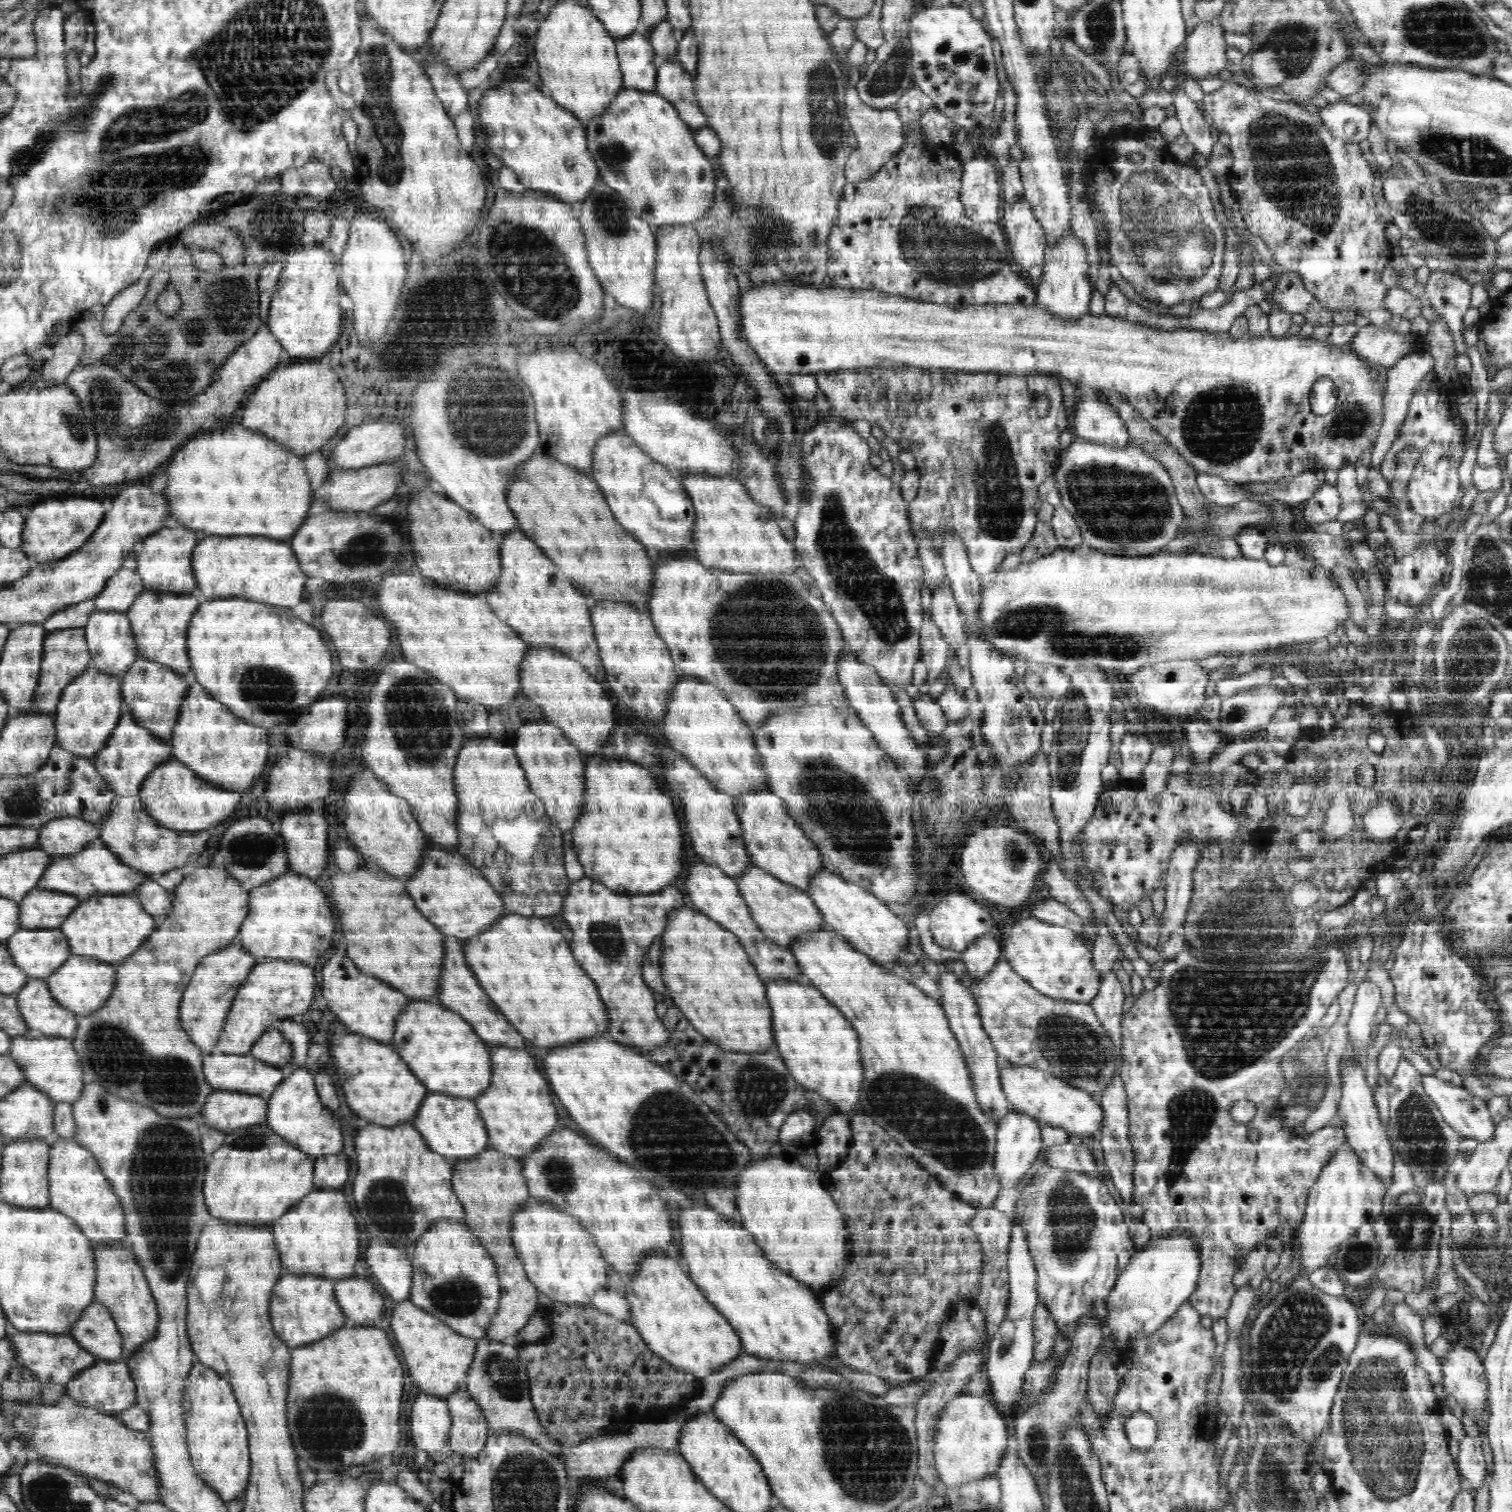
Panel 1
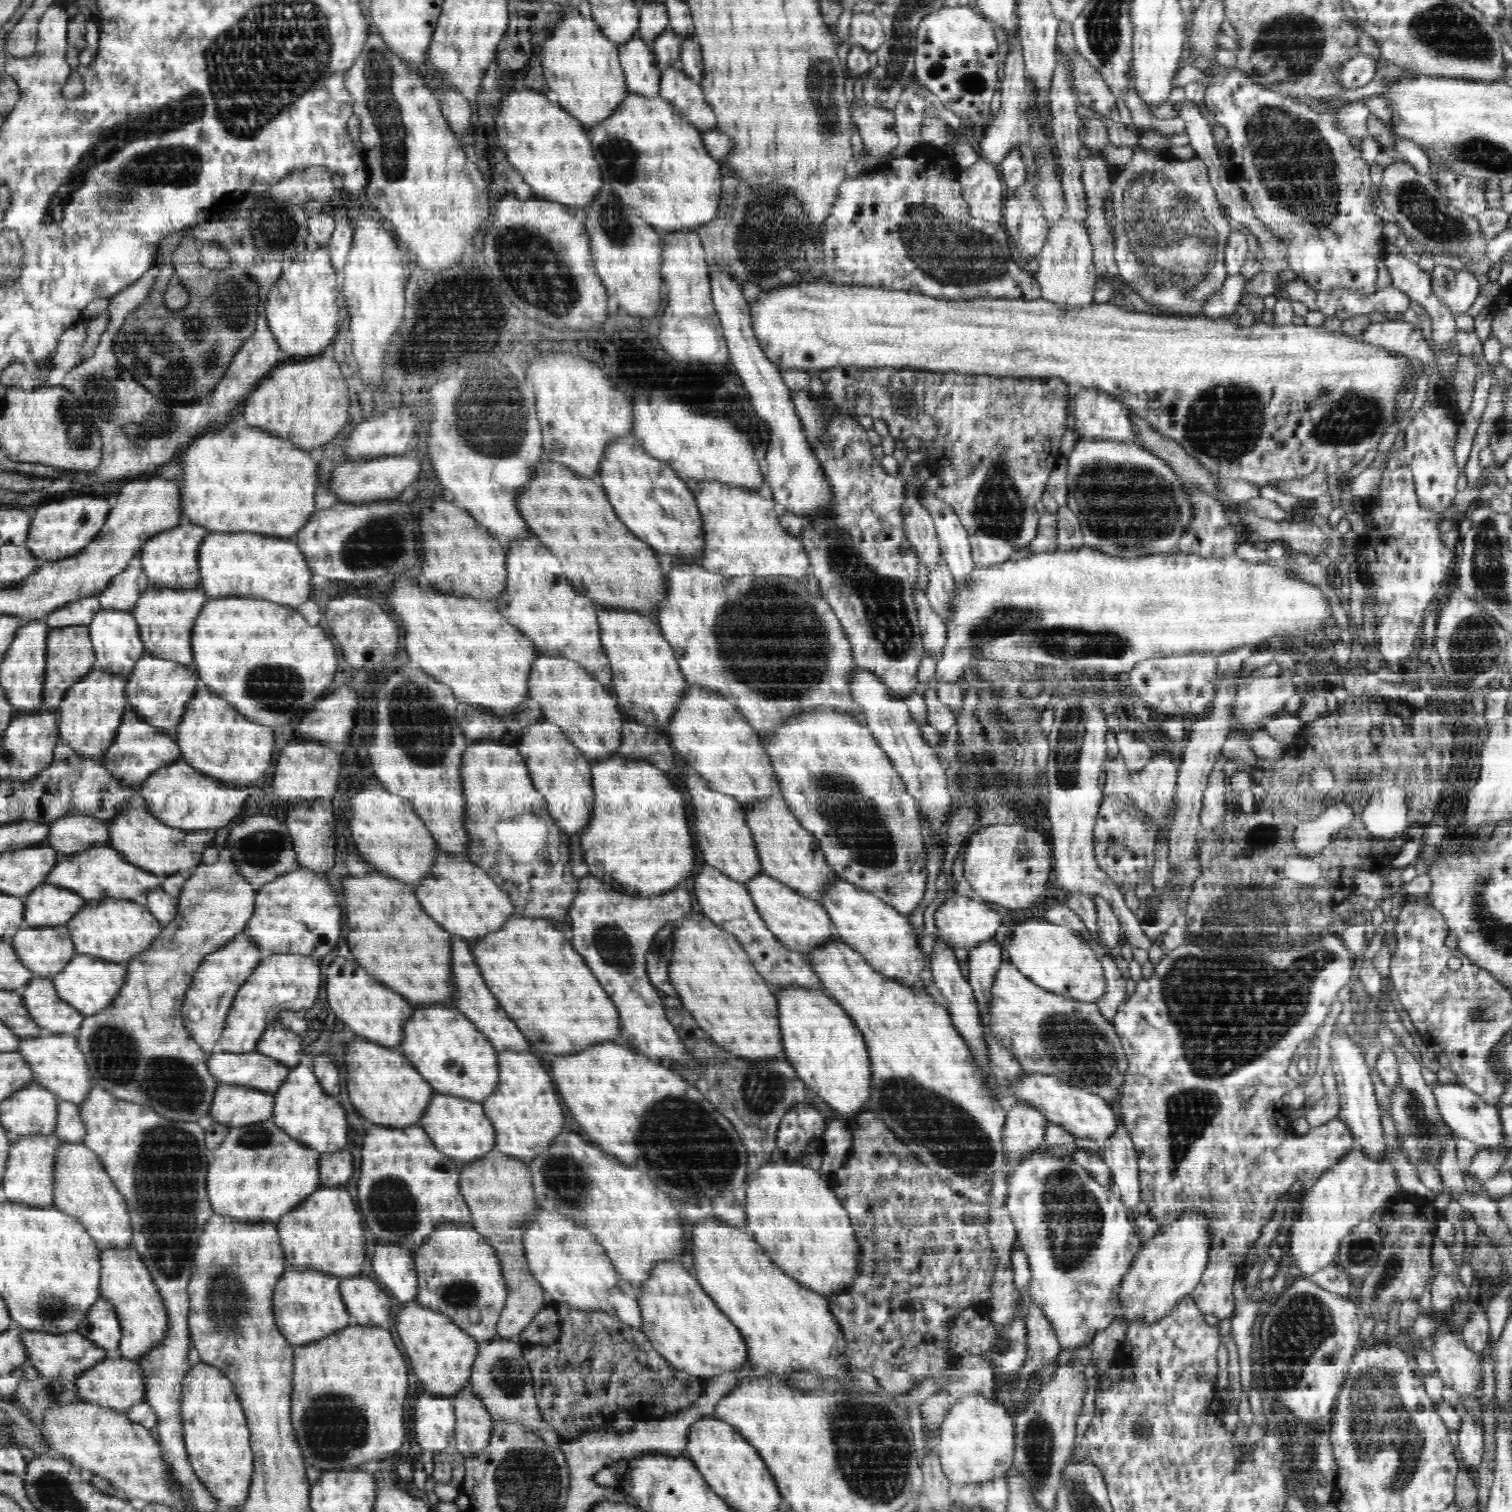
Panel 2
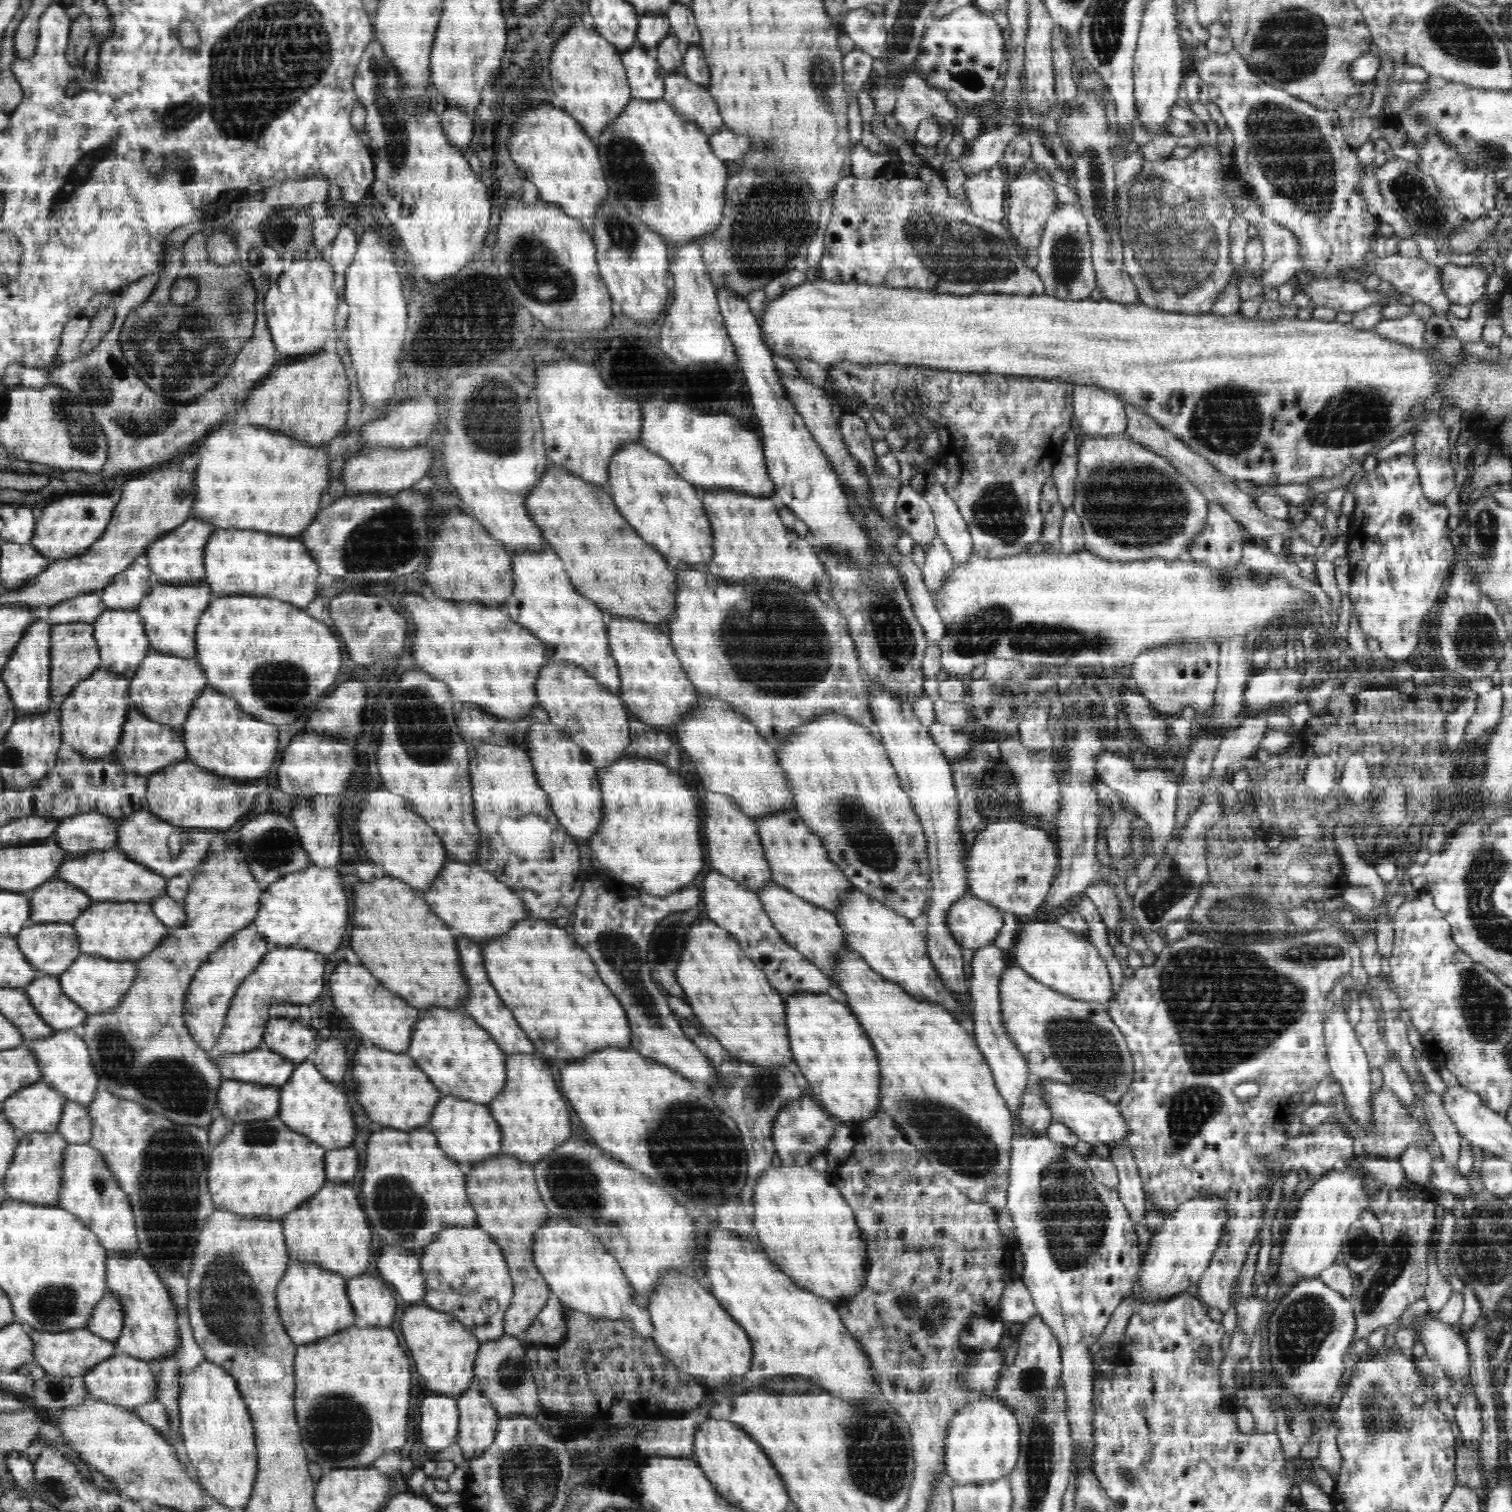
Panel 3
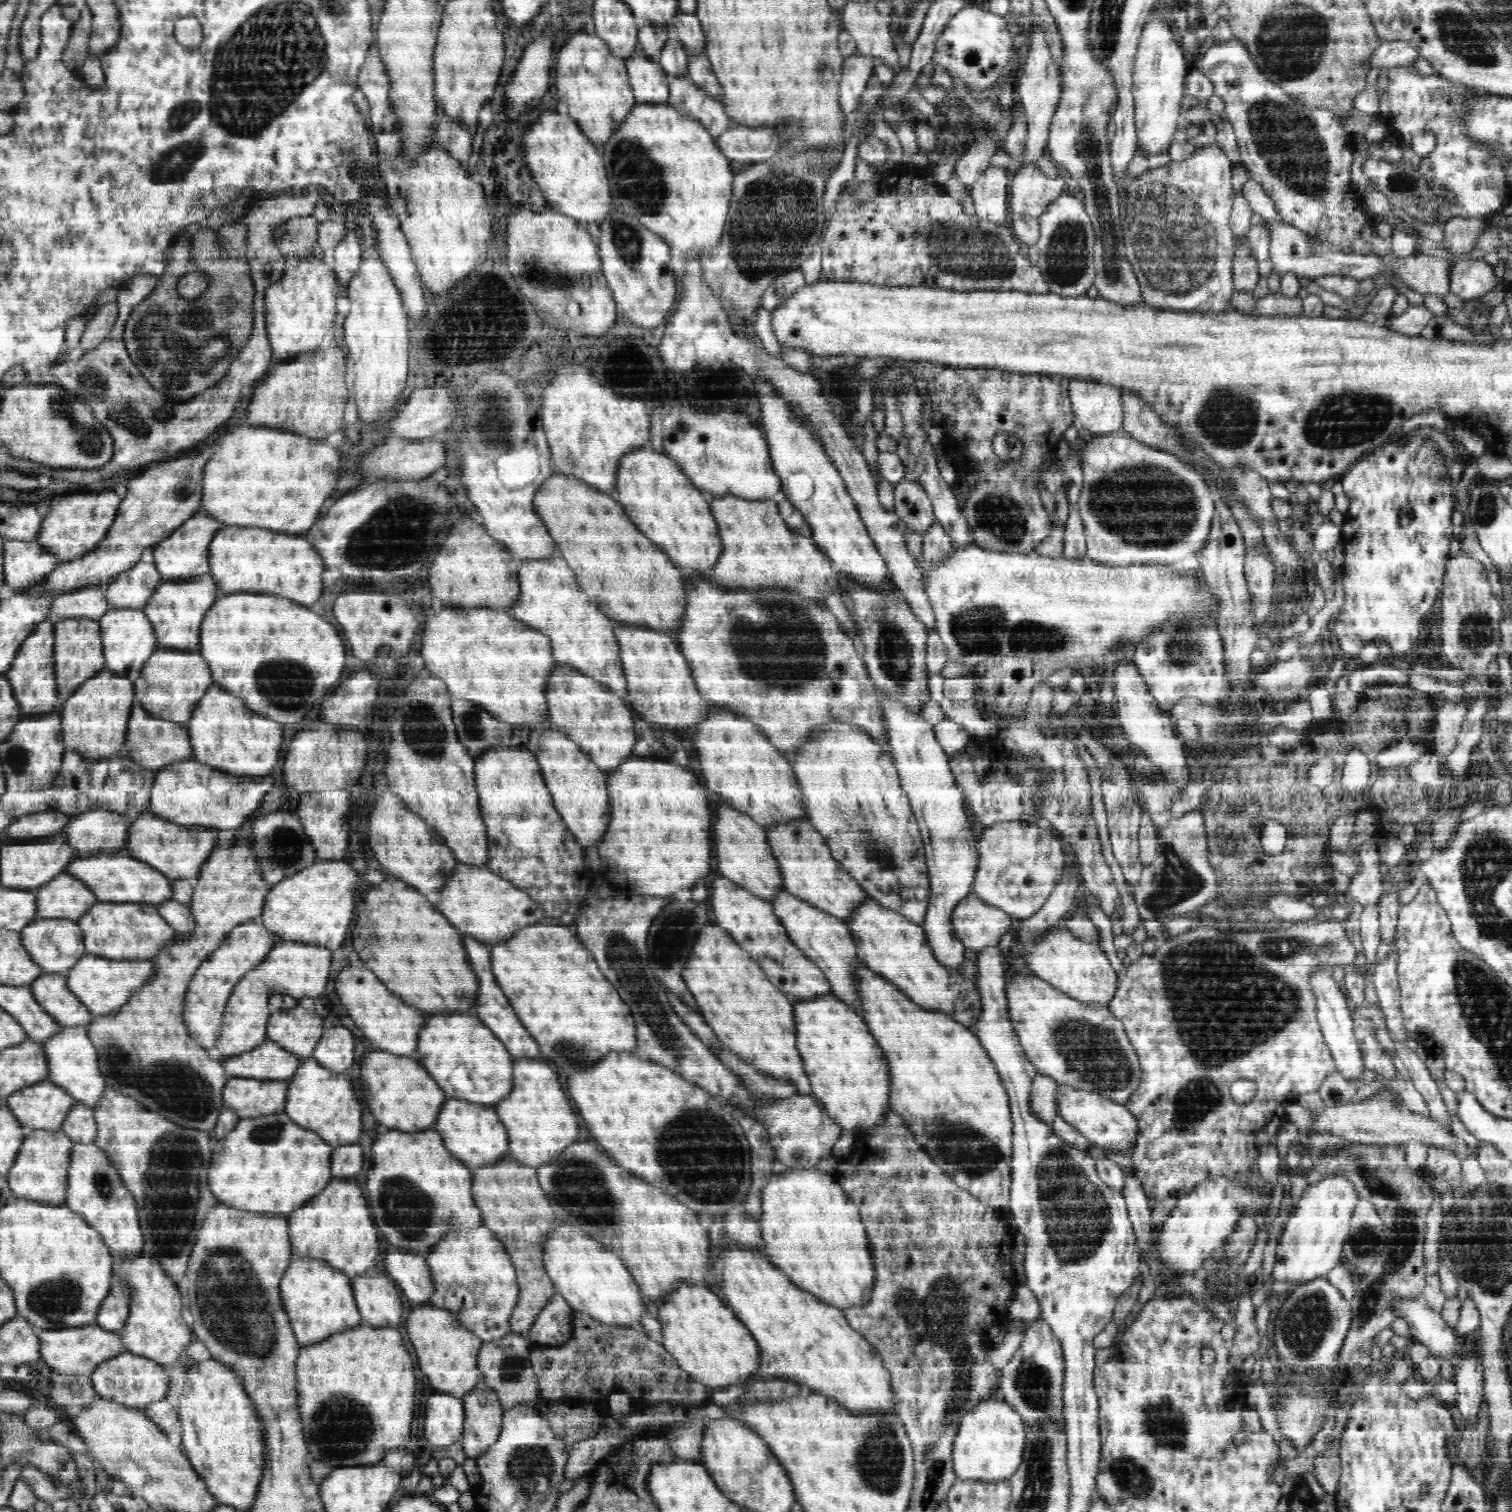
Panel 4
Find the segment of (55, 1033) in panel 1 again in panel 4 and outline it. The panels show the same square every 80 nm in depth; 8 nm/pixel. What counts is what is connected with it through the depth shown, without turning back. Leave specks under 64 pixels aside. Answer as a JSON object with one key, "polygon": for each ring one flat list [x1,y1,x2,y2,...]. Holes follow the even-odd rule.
{"polygon":[[43,973,30,984,38,1003,64,1026,88,1025,94,1015,68,987,65,973]]}

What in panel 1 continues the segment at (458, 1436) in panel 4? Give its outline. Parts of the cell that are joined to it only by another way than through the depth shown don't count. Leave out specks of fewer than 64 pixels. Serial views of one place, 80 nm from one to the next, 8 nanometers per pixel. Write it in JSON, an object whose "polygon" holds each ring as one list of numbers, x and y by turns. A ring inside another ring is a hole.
{"polygon":[[420,1394,410,1414,410,1434,416,1449,429,1454,445,1451,450,1438,451,1418,445,1397]]}

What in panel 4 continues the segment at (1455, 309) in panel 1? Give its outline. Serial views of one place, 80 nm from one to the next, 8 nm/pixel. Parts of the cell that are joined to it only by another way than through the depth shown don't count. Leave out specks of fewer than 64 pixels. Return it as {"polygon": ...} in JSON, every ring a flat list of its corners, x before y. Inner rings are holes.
{"polygon":[[1460,259,1450,272,1449,292,1463,301,1481,296,1496,286,1494,270,1484,260]]}

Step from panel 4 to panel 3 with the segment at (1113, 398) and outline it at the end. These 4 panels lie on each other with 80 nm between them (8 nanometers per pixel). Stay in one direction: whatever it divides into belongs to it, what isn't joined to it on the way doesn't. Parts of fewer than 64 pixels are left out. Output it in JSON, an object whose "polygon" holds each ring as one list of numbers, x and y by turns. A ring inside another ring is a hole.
{"polygon":[[1074,384,1073,391,1073,413,1084,436,1126,433,1126,404,1116,392,1086,384]]}

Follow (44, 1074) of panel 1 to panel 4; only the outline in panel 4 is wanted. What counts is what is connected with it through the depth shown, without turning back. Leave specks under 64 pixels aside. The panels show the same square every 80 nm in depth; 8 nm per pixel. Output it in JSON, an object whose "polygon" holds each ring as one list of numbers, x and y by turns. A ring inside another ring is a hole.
{"polygon":[[64,1026,60,1032,45,1040,46,1055,49,1063,49,1080,52,1084,64,1088,78,1102,94,1106,101,1100,107,1088,105,1077,99,1067,98,1052,92,1037,79,1026]]}

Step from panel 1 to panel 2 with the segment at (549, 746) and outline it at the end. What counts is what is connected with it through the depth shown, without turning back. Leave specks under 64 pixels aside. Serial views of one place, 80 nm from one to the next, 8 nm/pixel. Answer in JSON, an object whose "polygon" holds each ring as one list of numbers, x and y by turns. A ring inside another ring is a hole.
{"polygon":[[542,720,526,728,521,744,516,748,528,765,533,787,545,798,546,809,550,817,562,831,568,835,582,834,594,818,594,800,596,800,592,765,589,760,574,747,574,744,552,721]]}

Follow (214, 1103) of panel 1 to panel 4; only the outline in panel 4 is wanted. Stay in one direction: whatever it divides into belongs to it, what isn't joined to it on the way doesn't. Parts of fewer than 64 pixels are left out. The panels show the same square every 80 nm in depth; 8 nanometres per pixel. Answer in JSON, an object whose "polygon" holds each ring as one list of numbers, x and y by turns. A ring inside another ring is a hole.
{"polygon":[[256,1077,228,1079,223,1092,223,1106,231,1108,240,1119,282,1112,288,1100,289,1080,262,1081]]}

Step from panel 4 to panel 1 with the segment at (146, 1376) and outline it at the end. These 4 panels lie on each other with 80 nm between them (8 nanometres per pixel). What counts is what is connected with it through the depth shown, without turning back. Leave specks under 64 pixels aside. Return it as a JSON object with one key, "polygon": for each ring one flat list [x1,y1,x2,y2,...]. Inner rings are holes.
{"polygon":[[124,1358,116,1361,97,1360,93,1367,85,1369,65,1383,65,1394,76,1404,106,1413,125,1411,137,1402,136,1384]]}

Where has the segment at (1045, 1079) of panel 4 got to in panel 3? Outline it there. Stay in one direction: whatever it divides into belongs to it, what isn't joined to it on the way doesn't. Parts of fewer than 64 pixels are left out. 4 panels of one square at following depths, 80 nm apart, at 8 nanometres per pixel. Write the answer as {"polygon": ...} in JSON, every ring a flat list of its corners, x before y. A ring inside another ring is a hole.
{"polygon":[[1039,1081,1029,1083,1021,1098,1021,1108,1017,1112,1021,1128,1033,1128,1033,1132,1045,1133,1053,1120,1049,1106,1039,1095]]}

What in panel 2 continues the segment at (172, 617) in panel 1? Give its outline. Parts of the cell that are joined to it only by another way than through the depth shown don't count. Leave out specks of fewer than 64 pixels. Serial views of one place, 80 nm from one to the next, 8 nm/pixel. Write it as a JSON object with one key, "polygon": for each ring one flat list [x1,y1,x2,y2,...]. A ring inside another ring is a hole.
{"polygon":[[160,588,144,592,130,610,137,619,145,652,152,656,193,664,193,626,202,607,208,602,205,589]]}

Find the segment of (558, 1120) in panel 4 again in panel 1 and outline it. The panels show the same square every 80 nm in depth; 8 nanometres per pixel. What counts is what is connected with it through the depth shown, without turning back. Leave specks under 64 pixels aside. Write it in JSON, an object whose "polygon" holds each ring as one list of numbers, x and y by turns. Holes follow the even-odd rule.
{"polygon":[[490,1047,489,1054,492,1060,492,1084,478,1099,474,1099,474,1103,488,1128,488,1148,521,1160,538,1150,556,1128,558,1112,552,1106,546,1075,536,1068,536,1060,526,1050]]}

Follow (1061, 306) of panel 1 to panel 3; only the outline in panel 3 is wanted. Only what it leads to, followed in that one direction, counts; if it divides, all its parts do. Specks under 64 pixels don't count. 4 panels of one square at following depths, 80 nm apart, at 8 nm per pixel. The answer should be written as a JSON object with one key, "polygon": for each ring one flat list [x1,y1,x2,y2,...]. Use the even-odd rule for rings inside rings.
{"polygon":[[1057,204,1056,210,1048,218,1035,268,1038,277,1045,284,1045,294,1056,296,1060,300,1090,299,1092,290,1096,290,1096,276,1091,257,1090,233,1088,222,1079,204]]}

